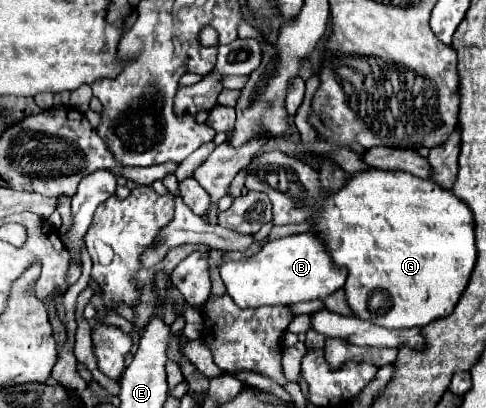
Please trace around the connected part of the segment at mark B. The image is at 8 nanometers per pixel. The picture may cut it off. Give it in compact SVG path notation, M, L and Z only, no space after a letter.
M311 232L297 234L297 236L285 236L281 240L271 240L259 248L253 256L243 256L241 260L223 262L219 266L221 278L225 282L227 294L233 298L233 302L239 308L257 308L265 304L293 304L293 302L309 302L319 300L335 290L343 288L347 272L339 270L327 252L323 250L323 244L319 244L319 238Z

